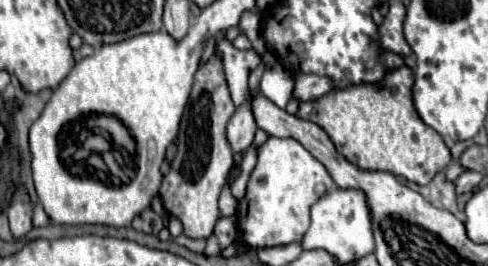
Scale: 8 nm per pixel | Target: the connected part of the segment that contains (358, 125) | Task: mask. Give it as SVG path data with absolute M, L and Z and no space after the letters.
M407 66L393 68L377 84L357 84L331 88L317 100L303 102L297 116L319 124L333 140L337 152L365 170L383 170L417 184L429 184L431 178L449 166L451 152L443 138L425 126L417 116L411 98L413 72Z

